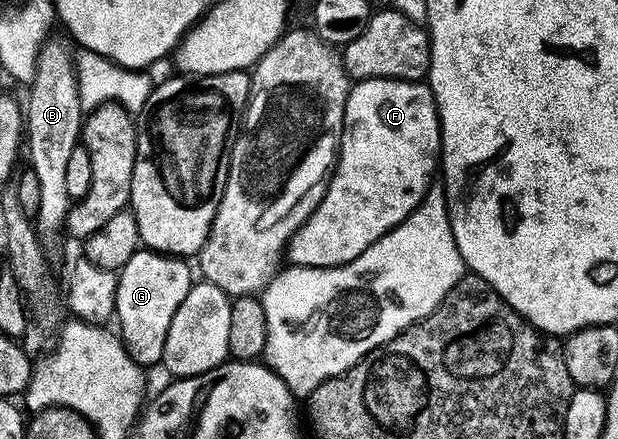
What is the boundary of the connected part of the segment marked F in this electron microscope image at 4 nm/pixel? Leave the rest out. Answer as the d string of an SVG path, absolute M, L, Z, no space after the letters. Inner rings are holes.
M375 77L355 82L348 91L344 134L328 190L308 221L289 239L289 262L329 269L358 259L366 247L420 206L440 164L440 112L424 81Z

